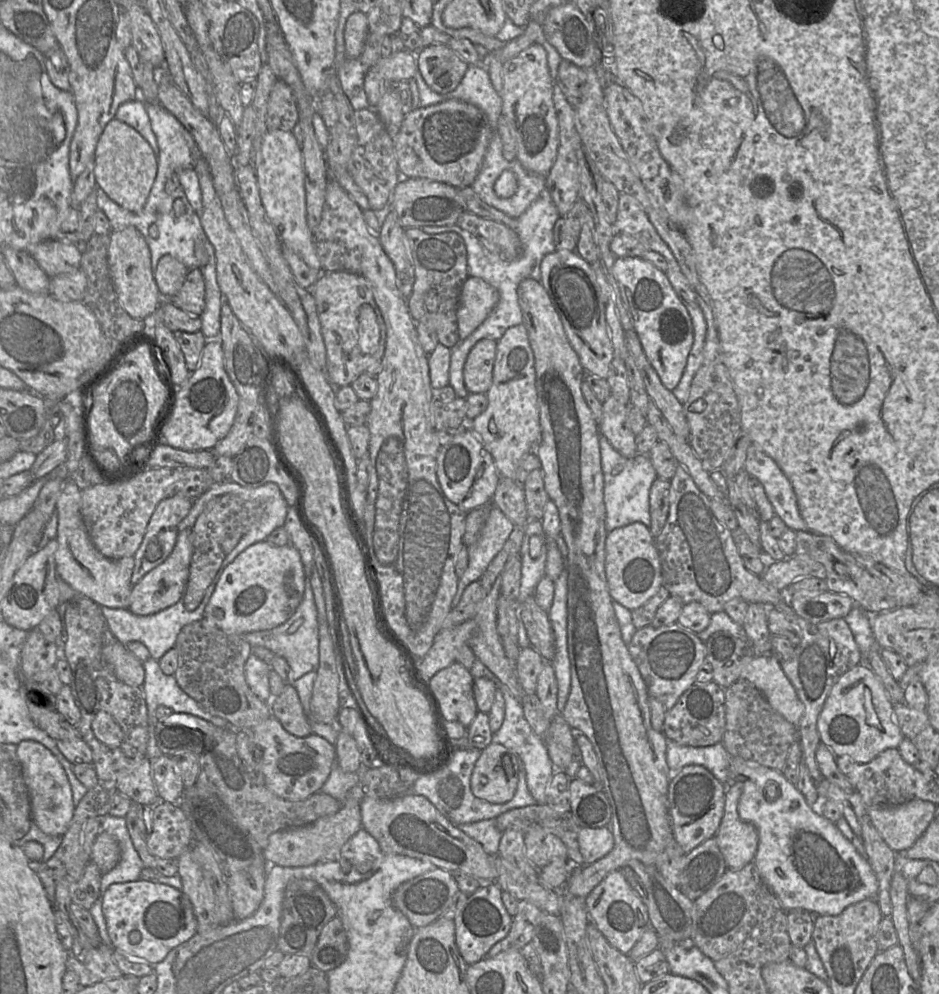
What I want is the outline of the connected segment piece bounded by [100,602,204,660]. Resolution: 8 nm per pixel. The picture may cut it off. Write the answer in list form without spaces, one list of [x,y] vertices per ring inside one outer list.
[[[177,602],[166,609],[149,615],[137,615],[128,609],[111,608],[108,606],[100,607],[107,628],[121,643],[127,645],[130,642],[139,641],[148,648],[151,657],[155,660],[159,660],[174,647],[177,636],[183,627],[201,620],[204,613],[203,607],[190,611],[186,608],[185,603],[182,602]]]

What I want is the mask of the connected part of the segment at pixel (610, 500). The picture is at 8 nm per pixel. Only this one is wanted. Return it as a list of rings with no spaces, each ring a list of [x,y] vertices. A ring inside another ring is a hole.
[[[601,435],[599,444],[604,478],[605,527],[607,531],[636,522],[649,526],[651,521],[649,493],[653,482],[658,477],[649,456],[638,453],[630,458],[625,457]]]

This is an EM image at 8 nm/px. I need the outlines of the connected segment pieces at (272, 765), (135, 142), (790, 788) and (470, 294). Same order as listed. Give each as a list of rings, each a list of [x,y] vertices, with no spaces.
[[[270,716],[268,719],[266,719],[262,724],[256,726],[253,728],[252,731],[242,731],[242,732],[249,732],[257,746],[261,748],[262,751],[262,757],[261,757],[261,769],[262,773],[264,775],[265,783],[267,787],[276,795],[279,797],[289,800],[289,801],[298,801],[303,800],[311,796],[312,794],[318,792],[321,790],[321,787],[324,785],[324,783],[327,781],[333,766],[336,763],[336,750],[335,745],[331,744],[328,740],[326,740],[324,737],[316,735],[316,734],[310,734],[308,736],[297,736],[290,732],[288,732],[282,724],[273,716]]]
[[[111,120],[99,138],[92,166],[98,189],[131,212],[142,210],[157,175],[158,159],[152,146],[137,130],[120,120]]]
[[[731,756],[730,782],[742,783],[739,816],[758,830],[758,848],[751,863],[755,864],[764,882],[779,899],[783,910],[802,909],[815,916],[838,915],[852,904],[875,898],[878,882],[869,860],[857,851],[832,821],[812,809],[805,796],[781,771]]]
[[[469,276],[464,281],[456,311],[460,341],[485,321],[498,300],[498,291],[482,278]]]

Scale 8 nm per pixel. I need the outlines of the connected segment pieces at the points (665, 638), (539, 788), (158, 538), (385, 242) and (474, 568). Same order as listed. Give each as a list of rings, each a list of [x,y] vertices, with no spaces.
[[[678,623],[655,627],[652,624],[637,630],[628,645],[629,653],[635,662],[648,692],[652,727],[662,732],[663,723],[667,712],[675,705],[682,694],[694,683],[700,666],[705,662],[705,643],[698,635]]]
[[[499,685],[505,706],[505,716],[499,730],[493,733],[491,744],[501,744],[515,753],[524,766],[526,784],[538,804],[547,804],[546,789],[554,775],[554,766],[541,737],[536,735],[524,716],[523,706],[509,694],[504,685]]]
[[[181,495],[166,498],[157,505],[142,543],[133,556],[134,583],[162,564],[172,553],[179,535],[178,526],[189,514],[192,505],[193,500]]]
[[[392,211],[384,219],[379,240],[395,267],[399,290],[405,298],[409,297],[415,282],[410,247],[405,228],[397,222],[396,215]]]
[[[491,506],[478,540],[468,547],[468,566],[459,576],[452,607],[458,604],[465,590],[486,573],[489,565],[501,551],[515,528],[516,525],[499,508]]]

